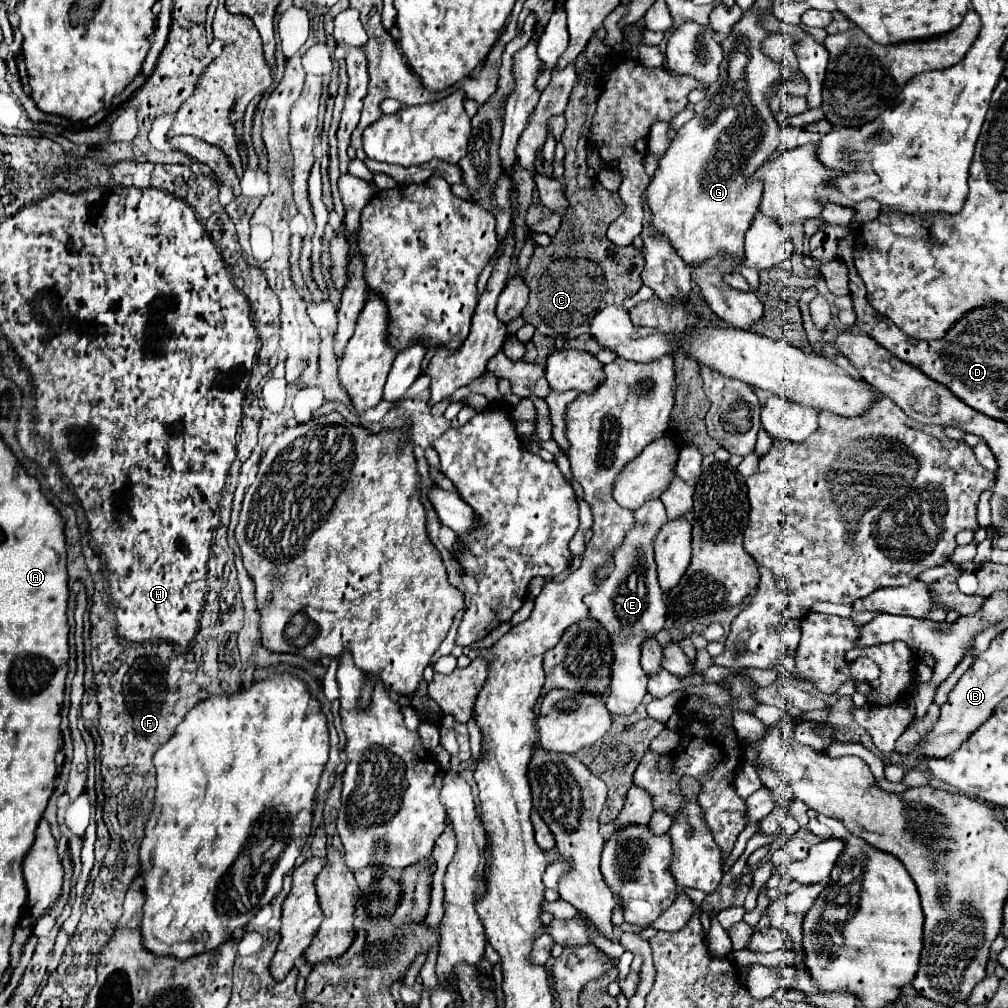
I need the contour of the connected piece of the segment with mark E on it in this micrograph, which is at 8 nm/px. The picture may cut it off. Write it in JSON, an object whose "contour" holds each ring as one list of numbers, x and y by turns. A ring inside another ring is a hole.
{"contour":[[653,499,639,509,633,511,637,523,635,529,629,531,623,545,613,555,615,569,613,573,597,585,597,591,585,595,585,605,589,607,591,619,597,619,601,627,609,633,611,651,613,651,613,665,611,665,611,679,605,697,605,705,612,714,626,714,636,710,641,705,643,697,647,695,649,677,641,669,641,643,645,639,655,637,659,631,665,629,665,601,663,591,657,581,657,567,653,559,653,539,659,533,661,525,667,521,665,505,661,499]]}

